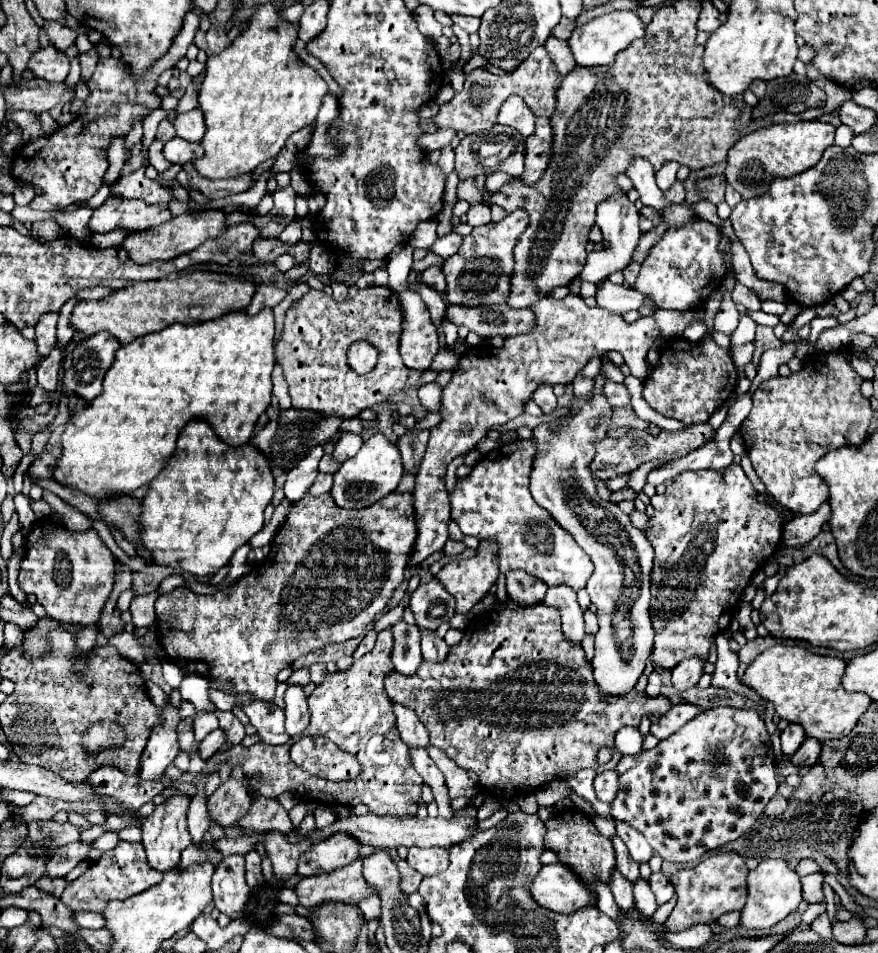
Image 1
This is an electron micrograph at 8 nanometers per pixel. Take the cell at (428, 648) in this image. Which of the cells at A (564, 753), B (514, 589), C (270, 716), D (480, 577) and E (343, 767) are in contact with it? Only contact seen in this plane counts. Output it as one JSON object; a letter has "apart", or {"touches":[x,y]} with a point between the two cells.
{"A":{"touches":[440,661]},"B":"apart","C":"apart","D":"apart","E":"apart"}

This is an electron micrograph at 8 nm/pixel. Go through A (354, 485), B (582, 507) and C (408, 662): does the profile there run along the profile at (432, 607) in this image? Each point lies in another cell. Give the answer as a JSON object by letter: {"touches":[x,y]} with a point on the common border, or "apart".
{"A":"apart","B":"apart","C":{"touches":[417,627]}}

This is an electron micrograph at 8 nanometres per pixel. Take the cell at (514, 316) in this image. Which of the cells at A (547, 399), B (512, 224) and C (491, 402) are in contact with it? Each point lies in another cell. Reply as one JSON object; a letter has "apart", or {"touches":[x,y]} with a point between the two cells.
{"A":"apart","B":{"touches":[476,306]},"C":{"touches":[528,329]}}

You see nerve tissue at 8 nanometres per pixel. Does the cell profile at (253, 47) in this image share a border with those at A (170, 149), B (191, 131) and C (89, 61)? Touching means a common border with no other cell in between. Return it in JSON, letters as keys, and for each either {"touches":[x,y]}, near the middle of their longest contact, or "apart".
{"A":{"touches":[203,154]},"B":{"touches":[204,123]},"C":"apart"}

